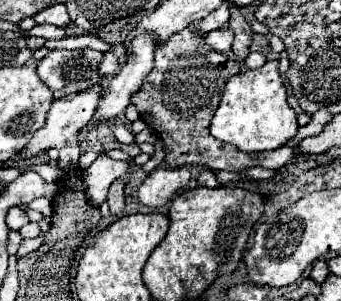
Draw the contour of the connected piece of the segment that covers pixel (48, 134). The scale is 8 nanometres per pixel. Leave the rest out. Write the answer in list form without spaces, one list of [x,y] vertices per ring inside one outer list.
[[[94,85],[86,91],[78,91],[78,93],[70,93],[62,99],[56,99],[48,111],[48,121],[46,125],[28,141],[28,147],[24,147],[24,153],[20,153],[24,159],[28,157],[34,157],[34,155],[40,155],[48,149],[62,149],[66,145],[74,145],[76,143],[76,131],[94,115],[96,111],[96,103],[100,101],[102,97],[102,85]]]

